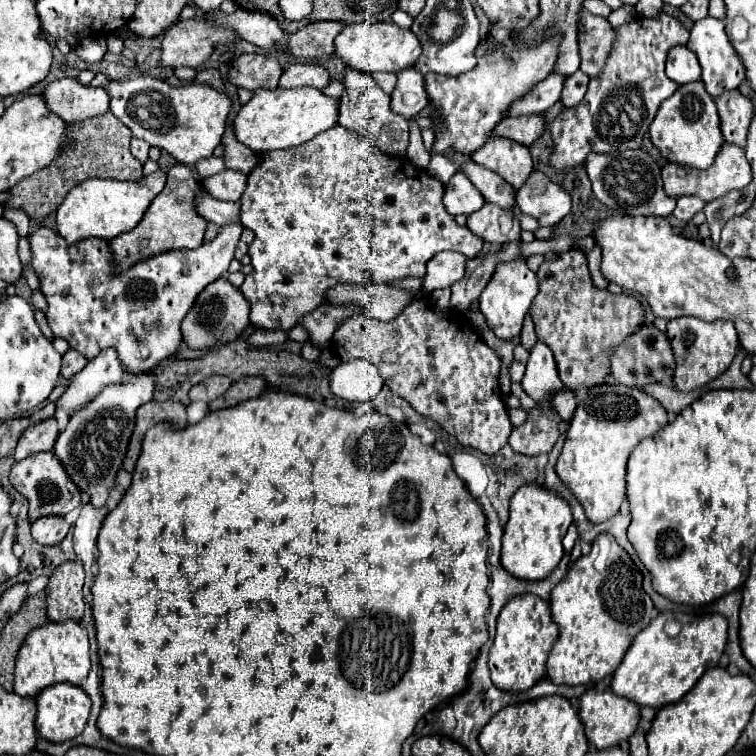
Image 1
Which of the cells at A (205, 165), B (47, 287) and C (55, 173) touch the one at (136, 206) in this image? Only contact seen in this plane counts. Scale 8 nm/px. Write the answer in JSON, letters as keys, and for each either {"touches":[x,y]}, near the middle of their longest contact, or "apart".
{"A":"apart","B":{"touches":[80,239]},"C":{"touches":[98,178]}}

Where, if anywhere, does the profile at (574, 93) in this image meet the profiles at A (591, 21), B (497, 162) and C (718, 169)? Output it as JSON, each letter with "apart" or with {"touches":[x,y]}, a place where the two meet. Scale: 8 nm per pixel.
{"A":{"touches":[585,73]},"B":"apart","C":"apart"}

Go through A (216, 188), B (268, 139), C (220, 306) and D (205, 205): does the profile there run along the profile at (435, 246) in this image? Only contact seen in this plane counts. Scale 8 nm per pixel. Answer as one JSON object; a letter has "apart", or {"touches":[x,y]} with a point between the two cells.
{"A":{"touches":[245,188]},"B":{"touches":[298,145]},"C":{"touches":[248,302]},"D":{"touches":[240,212]}}

